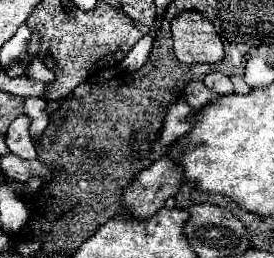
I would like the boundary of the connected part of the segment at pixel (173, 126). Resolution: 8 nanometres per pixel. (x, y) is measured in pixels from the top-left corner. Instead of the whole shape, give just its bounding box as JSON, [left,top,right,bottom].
[160,99,194,145]

